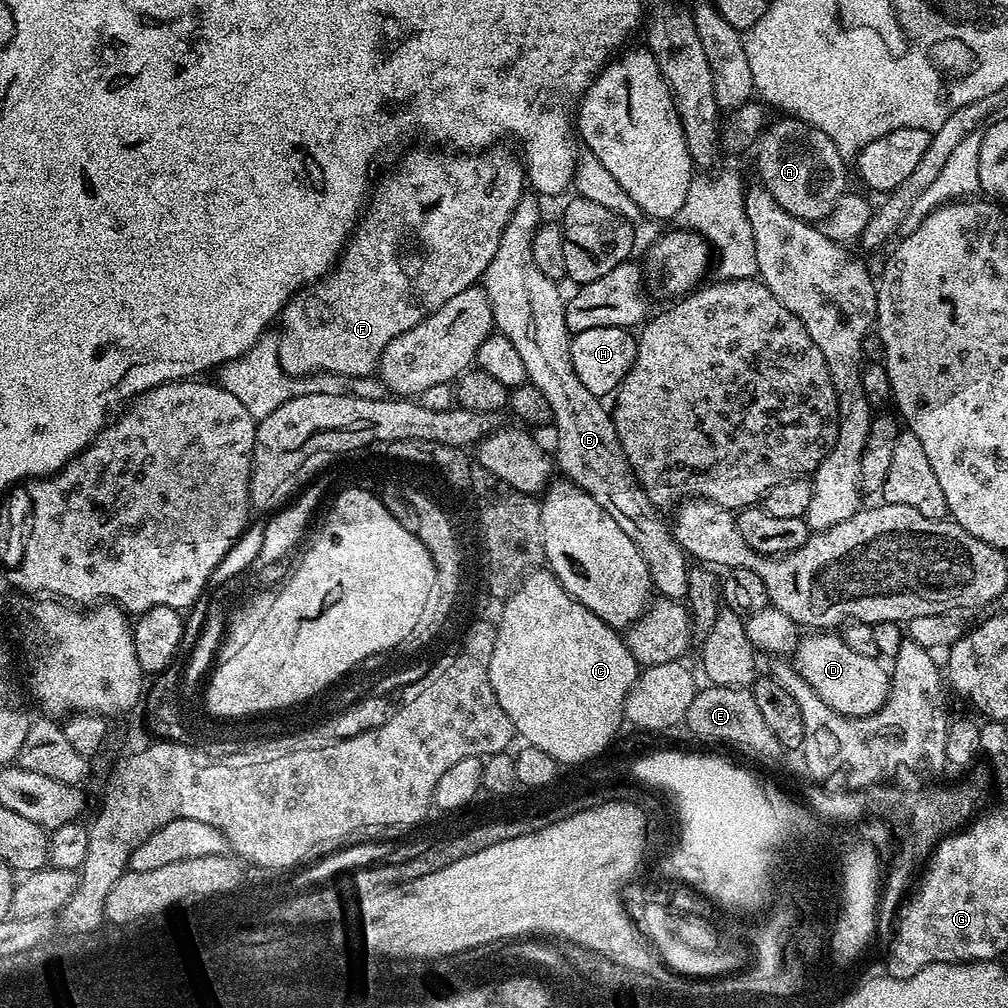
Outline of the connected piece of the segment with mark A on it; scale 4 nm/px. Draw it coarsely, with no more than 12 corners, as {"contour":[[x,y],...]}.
{"contour":[[769,123],[759,183],[782,210],[824,222],[849,187],[820,128]]}

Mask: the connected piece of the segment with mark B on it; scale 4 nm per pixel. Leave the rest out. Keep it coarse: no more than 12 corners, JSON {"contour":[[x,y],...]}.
{"contour":[[525,194],[486,266],[492,323],[550,402],[554,460],[685,599],[689,557],[574,374],[561,285]]}

